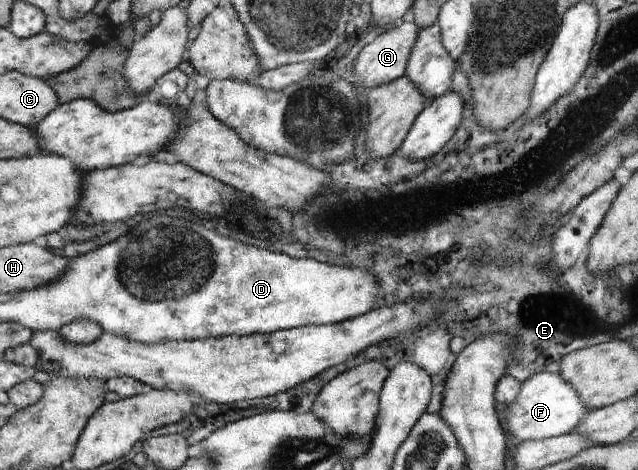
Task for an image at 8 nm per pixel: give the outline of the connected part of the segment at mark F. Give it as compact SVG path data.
M547 371L521 382L518 398L502 410L504 427L515 444L566 435L575 430L589 412L578 392L559 373Z

